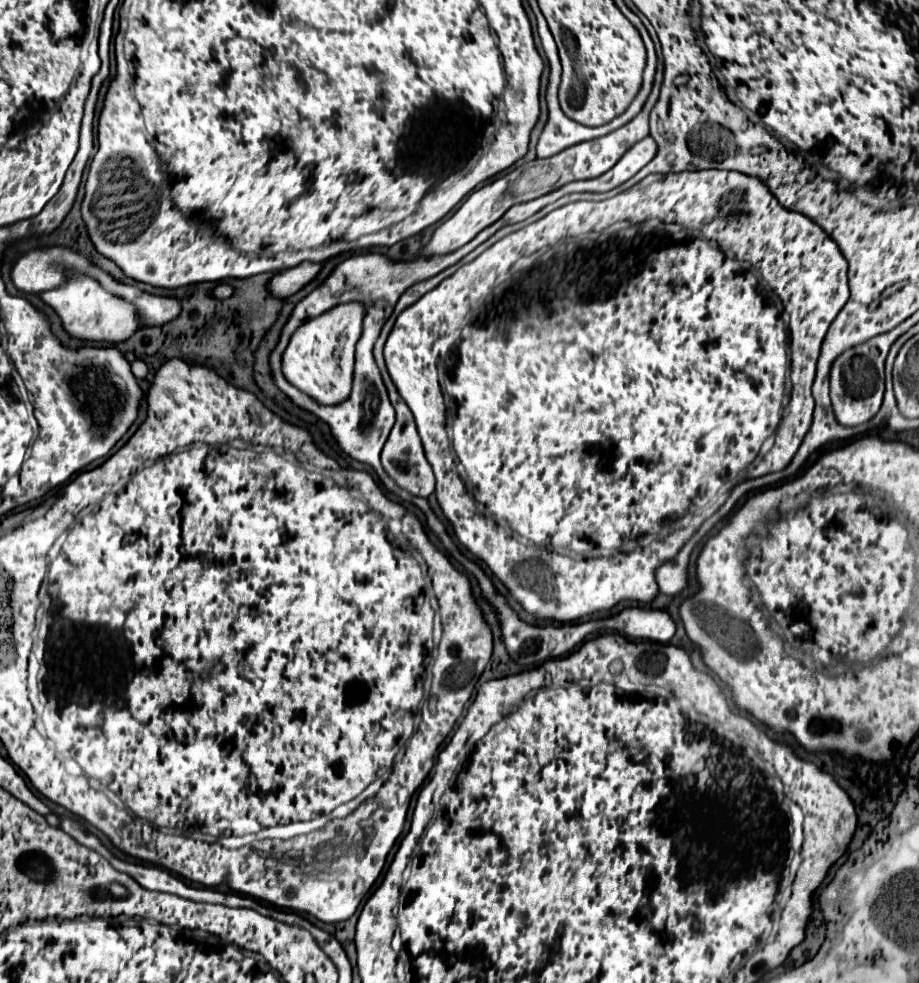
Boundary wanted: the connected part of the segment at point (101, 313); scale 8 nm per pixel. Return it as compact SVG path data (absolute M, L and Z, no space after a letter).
M69 276L69 282L59 290L49 290L41 294L43 302L47 302L61 318L63 328L83 340L105 340L105 342L121 342L127 340L139 326L137 326L137 314L131 304L127 304L121 298L115 298L111 294L105 294L105 290L87 276Z

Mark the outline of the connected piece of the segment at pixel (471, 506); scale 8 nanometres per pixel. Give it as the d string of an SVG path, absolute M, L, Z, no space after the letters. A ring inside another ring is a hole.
M685 170L685 172L675 172L675 174L649 174L649 176L645 176L645 178L643 178L643 180L641 180L641 182L639 182L639 184L635 184L635 186L633 186L633 188L629 188L629 190L625 190L625 192L621 192L621 194L617 194L617 196L613 196L613 198L609 198L609 200L603 200L603 202L573 202L573 204L567 204L567 206L561 206L561 208L557 208L557 210L553 210L553 212L549 212L549 214L547 214L547 216L545 216L545 218L541 218L541 220L537 220L537 222L533 222L533 224L529 224L529 226L525 226L525 228L521 228L521 230L517 230L517 232L513 232L513 234L509 234L509 236L505 236L505 238L501 238L501 240L499 240L499 242L495 242L495 244L493 244L493 246L491 246L491 248L487 248L487 250L485 250L485 252L483 252L483 254L481 254L481 256L477 256L477 258L475 258L475 260L473 260L473 262L469 262L469 264L465 264L465 266L461 266L461 268L459 268L459 270L457 270L457 272L455 272L455 274L453 274L453 276L449 276L449 278L445 278L445 280L443 280L443 282L441 282L441 284L439 284L439 286L437 286L437 288L433 288L433 290L431 290L431 292L427 292L427 294L425 294L425 296L423 296L423 298L421 298L421 300L417 300L417 302L415 302L415 304L411 304L411 306L409 306L409 308L405 308L405 310L403 310L403 312L401 312L401 314L399 314L399 318L397 318L397 322L395 322L395 326L393 326L393 330L391 330L391 334L389 334L389 340L387 340L387 342L385 342L385 350L383 350L383 354L385 354L385 364L387 364L387 370L389 370L389 376L391 376L391 380L393 380L393 384L395 384L395 388L397 388L397 392L399 392L399 396L401 396L401 398L403 398L403 400L405 400L405 404L407 404L407 406L409 406L409 410L411 410L411 412L413 412L413 416L415 416L415 422L417 422L417 430L419 430L419 436L421 436L421 442L423 442L423 448L425 448L425 456L427 456L427 460L429 460L429 464L431 464L431 468L433 468L433 472L435 472L435 480L437 480L437 486L435 486L435 496L437 496L437 502L439 502L439 506L441 506L441 510L443 510L443 514L445 514L445 518L447 518L447 520L449 520L449 522L451 522L451 526L453 526L453 532L455 532L455 536L457 536L457 540L459 540L459 542L461 542L461 544L463 544L463 546L465 546L465 548L467 548L467 550L469 550L469 552L471 552L471 554L473 554L473 556L475 556L475 558L479 558L479 560L483 560L483 562L485 562L485 564L487 564L487 568L489 568L489 570L491 570L491 572L493 572L493 576L495 576L495 578L497 578L497 580L499 580L499 582L503 582L503 584L505 584L505 588L507 588L507 590L509 590L509 594L511 594L511 596L513 596L513 598L515 598L515 600L517 600L517 602L519 602L519 604L521 604L521 608L523 608L523 610L525 610L525 612L527 612L527 614L531 614L531 616L533 616L533 618L537 618L537 620L555 620L555 622L559 622L559 624L569 624L569 622L577 622L577 620L579 620L579 618L583 618L583 616L591 616L591 614L595 614L595 612L609 612L609 610L611 610L611 608L615 608L615 606L617 606L617 604L621 604L621 602L637 602L637 604L641 604L641 606L647 606L647 604L651 604L651 602L653 602L653 600L655 600L655 598L657 598L657 596L659 596L659 586L657 586L657 580L655 580L655 572L657 572L657 568L659 568L659 566L661 566L661 564L665 564L665 562L669 562L669 560L673 560L673 558L675 558L675 556L677 556L677 552L679 552L679 550L681 550L681 546L683 546L683 544L685 544L685 542L687 542L687 540L689 540L689 538L691 538L691 536L693 536L693 534L695 534L695 532L697 532L697 528L699 528L699 526L701 526L701 525L702 525L702 523L703 523L703 522L704 522L704 521L705 521L705 520L706 520L706 519L708 519L708 518L707 518L707 516L701 516L701 510L703 510L703 508L707 508L707 506L709 506L709 502L711 502L711 500L713 500L713 498L715 498L715 496L717 496L717 494L719 494L719 488L721 488L721 486L725 486L725 484L727 484L727 482L731 482L731 480L733 480L733 485L734 485L734 486L736 486L736 485L737 485L737 484L738 484L738 483L740 483L740 482L742 482L742 481L744 481L744 480L745 480L745 479L750 479L750 478L759 478L759 476L765 476L765 474L771 474L771 472L781 472L781 470L785 470L785 468L787 468L787 466L789 466L789 464L791 464L791 460L793 460L793 456L795 456L795 452L797 452L797 450L799 450L799 446L801 446L801 442L803 442L803 438L805 438L805 434L807 434L807 432L809 432L809 428L811 428L811 422L813 422L813 406L815 406L815 402L813 402L813 396L811 396L811 386L813 386L813 380L815 380L815 366L817 366L817 358L819 358L819 350L821 350L821 342L823 342L823 338L825 338L825 334L827 334L827 328L829 328L829 326L831 326L831 322L833 322L833 320L835 320L835 316L837 316L837 314L839 314L839 312L841 312L841 308L843 308L843 306L845 306L845 302L847 302L847 300L849 300L849 286L847 286L847 260L845 260L845 256L843 256L843 254L841 254L841 250L839 250L839 246L837 246L837 244L835 244L835 242L833 242L833 240L831 240L831 238L829 238L829 236L827 236L827 234L825 234L825 232L823 232L823 230L821 230L821 228L819 228L819 226L817 226L817 224L815 224L815 222L813 222L813 220L811 220L811 218L807 218L807 216L803 216L803 214L799 214L799 212L791 212L791 210L787 210L787 208L783 208L783 206L781 206L781 204L779 204L779 202L777 202L777 198L775 198L775 196L773 196L773 194L771 194L771 192L769 192L769 188L767 188L767 186L765 186L765 184L763 184L763 182L761 182L761 180L759 180L759 178L753 178L753 176L747 176L747 174L739 174L739 172L729 172L729 170L695 170L695 172L687 172L687 170ZM645 219L651 219L651 220L650 220L650 224L649 224L649 225L651 225L651 226L652 226L652 225L653 225L653 234L647 234L647 236L644 236L644 235L643 235L643 234L641 234L641 232L639 232L639 230L640 230L640 229L641 229L641 227L642 227L642 224L643 224L643 223L644 223L644 220L645 220ZM680 230L699 230L699 232L703 232L703 236L705 236L705 238L709 238L709 240L715 240L715 242L717 242L717 244L719 244L719 248L713 248L713 246L711 246L711 244L709 244L709 242L707 242L707 240L703 240L703 238L701 238L701 236L693 236L693 234L689 234L689 240L685 240L685 242L683 242L683 243L682 243L682 244L680 244L680 245L681 245L681 246L669 246L669 244L677 244L677 236L681 236L681 232L678 232L678 231L680 231ZM721 248L733 248L733 252L735 252L735 258L737 258L737 260L747 260L747 262L751 262L751 266L753 266L753 268L755 268L755 270L759 270L759 272L761 272L761 276L763 276L763 278L765 278L765 280L767 280L767 284L769 284L769 286L771 286L771 288L773 288L773 290L775 290L775 294L777 294L777 296L779 296L779 298L781 298L781 300L783 300L783 304L785 304L785 308L786 308L786 310L787 310L787 311L789 311L789 313L790 313L790 320L789 320L789 330L787 330L787 326L785 326L785 322L783 322L783 318L781 318L781 310L779 310L779 308L777 308L777 304L775 304L775 298L771 298L771 296L769 296L769 294L767 294L767 292L765 292L765 290L763 290L763 288L761 288L761 286L759 286L759 280L757 280L757 276L755 276L755 274L753 274L753 268L741 268L741 266L740 266L740 265L738 265L738 264L737 264L737 263L736 263L736 261L735 261L735 260L733 260L733 259L727 259L727 258L726 258L726 257L725 257L725 254L723 254L723 250L721 250ZM522 256L528 256L528 257L530 257L530 262L532 262L532 260L533 260L533 259L534 259L534 257L536 257L536 256L537 256L537 258L536 258L536 261L534 261L534 265L535 265L535 266L533 266L533 265L532 265L532 266L530 266L530 269L528 269L528 270L525 270L525 272L523 272L523 271L522 271L522 269L521 269L521 267L520 267L520 268L519 268L519 266L517 266L517 265L516 265L516 264L515 264L515 263L516 263L516 262L517 262L517 260L519 260L519 258L521 258L521 257L522 257ZM597 272L661 272L661 274L637 274L637 276L633 276L633 280L625 280L625 284L617 284L617 288L613 288L613 292L609 292L609 296L597 296L597 300L577 300L577 304L569 304L569 288L579 288L579 284L595 284L595 280L597 280ZM517 280L525 280L525 284L521 284L521 288L525 288L525 292L541 292L541 296L517 296ZM547 304L559 304L559 312L547 312ZM459 326L463 326L463 328L461 328L461 332L459 332L459 340L457 340L457 346L455 346L455 350L451 350L451 352L449 352L449 354L447 354L447 356L445 356L445 358L442 358L442 357L441 357L441 350L445 350L445 348L447 348L447 346L449 346L449 334L451 334L451 332L455 332L455 330L457 330L457 328L459 328ZM787 334L789 334L789 336L788 336L788 343L789 343L789 345L790 345L790 344L791 344L791 382L793 382L793 390L791 390L791 402L789 402L789 404L787 404L787 408L785 408L785 418L783 418L783 424L781 424L781 428L779 428L779 430L777 430L777 426L779 426L779 422L781 422L781 416L783 416L783 396L785 396L785 374L787 374ZM439 366L444 366L444 367L445 367L445 375L438 375L438 380L437 380L437 371L438 371L438 367L439 367ZM441 388L442 388L442 391L443 391L443 392L444 392L444 391L445 391L445 392L446 392L446 393L447 393L447 394L449 394L449 408L451 408L451 410L447 410L447 408L445 408L445 406L443 406L443 400L441 400ZM445 412L451 412L451 442L449 442L449 438L447 438L447 436L445 436ZM775 430L777 430L777 440L775 440L775 446L773 446L773 448L771 448L771 452L769 452L769 454L767 454L767 456L765 456L765 458L763 458L763 462L761 462L761 464L753 464L753 460L755 460L755 458L757 458L757 454L759 454L759 450L761 450L761 446L763 446L763 442L765 442L765 440L767 440L767 438L769 438L769 436L771 436L771 434L773 434L773 432L775 432ZM679 518L683 518L683 520L681 520L681 524L683 524L683 526L681 526L681 528L673 528L673 524L675 524L675 522L677 522L677 520L679 520Z

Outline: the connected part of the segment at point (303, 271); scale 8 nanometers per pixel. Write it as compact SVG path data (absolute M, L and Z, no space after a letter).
M301 262L293 268L281 270L273 274L273 278L267 282L267 288L269 288L267 292L275 298L287 298L297 290L301 290L309 280L313 280L319 270L321 270L321 264L313 264L313 262Z

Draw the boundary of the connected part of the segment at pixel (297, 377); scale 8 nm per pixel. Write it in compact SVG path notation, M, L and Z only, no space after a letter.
M349 302L349 304L339 304L329 312L301 324L291 336L291 342L287 344L281 358L281 368L287 382L299 388L309 398L313 398L319 406L343 404L351 394L355 348L351 348L351 354L339 354L339 356L335 354L335 348L339 346L341 334L347 334L349 338L357 334L357 330L353 330L353 322L363 322L363 316L365 316L365 304Z

